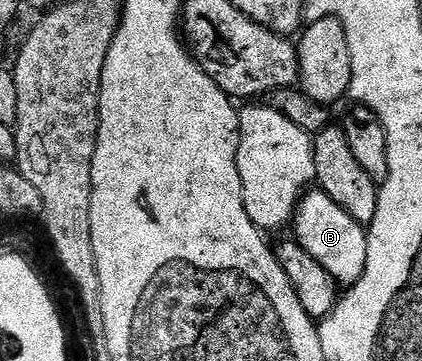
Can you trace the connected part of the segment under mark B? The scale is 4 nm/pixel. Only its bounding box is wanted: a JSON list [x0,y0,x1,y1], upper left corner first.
[291,189,367,285]

